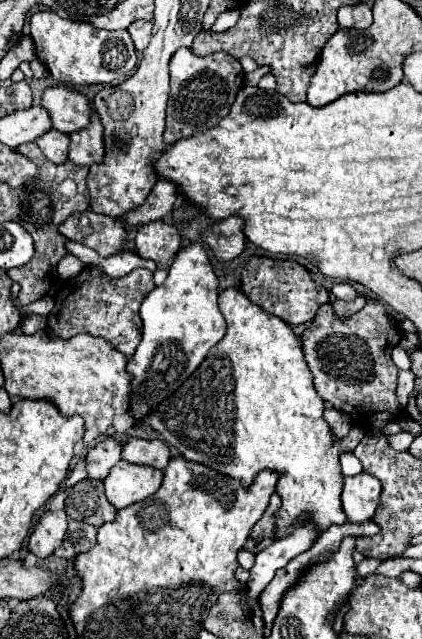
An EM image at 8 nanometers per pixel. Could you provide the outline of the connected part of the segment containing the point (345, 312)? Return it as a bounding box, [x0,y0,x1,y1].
[333,298,365,316]

